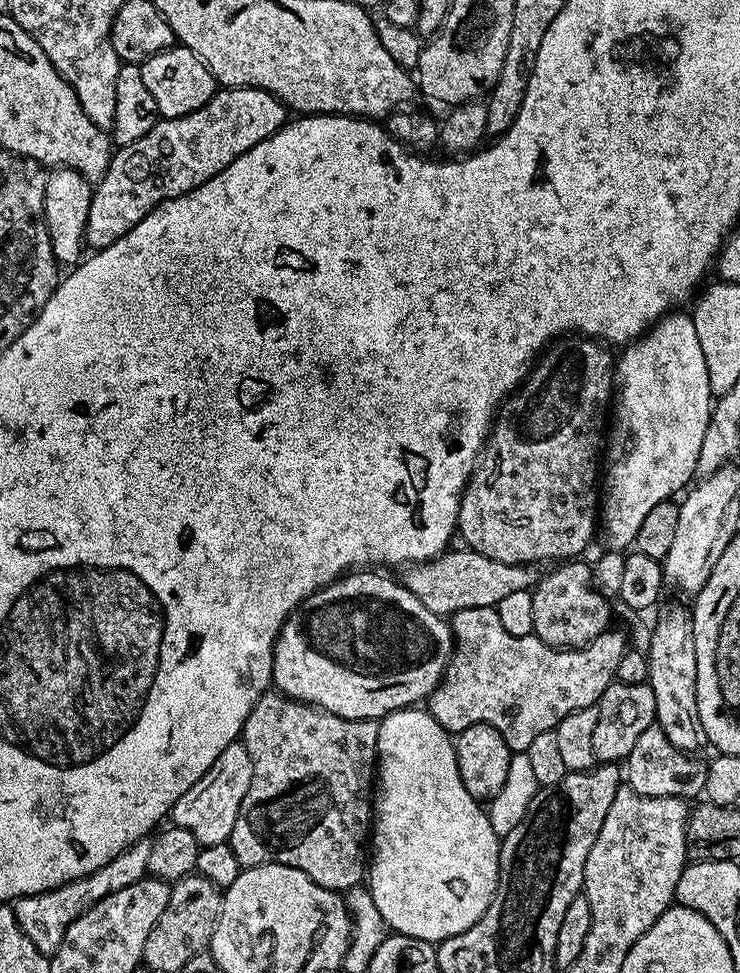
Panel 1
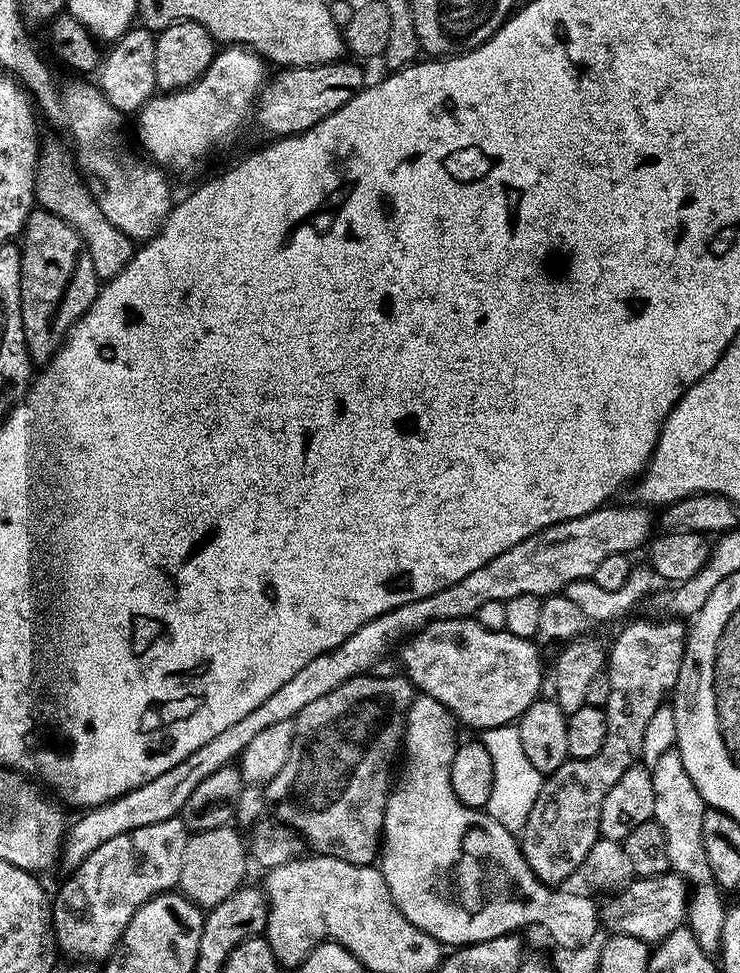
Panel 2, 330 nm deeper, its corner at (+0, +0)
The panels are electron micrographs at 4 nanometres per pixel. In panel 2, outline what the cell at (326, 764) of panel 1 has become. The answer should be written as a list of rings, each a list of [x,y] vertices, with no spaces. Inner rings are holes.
[[[365,674],[356,676],[353,680],[342,682],[338,690],[330,690],[330,694],[322,694],[322,698],[317,698],[315,702],[310,702],[296,715],[294,721],[294,731],[292,733],[292,749],[290,758],[286,758],[286,766],[274,774],[274,778],[266,785],[266,804],[271,815],[288,828],[294,829],[299,834],[300,839],[313,853],[321,856],[333,856],[339,860],[345,860],[351,864],[372,864],[377,859],[381,851],[382,833],[384,830],[384,811],[390,791],[390,776],[388,771],[392,768],[392,759],[397,759],[402,748],[404,739],[404,725],[408,723],[408,711],[414,699],[414,685],[407,675],[400,676],[372,676],[376,674]]]

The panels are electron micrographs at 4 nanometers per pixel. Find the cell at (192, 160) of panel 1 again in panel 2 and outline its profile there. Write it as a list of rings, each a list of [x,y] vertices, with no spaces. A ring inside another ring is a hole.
[[[344,63],[311,64],[305,68],[277,71],[280,73],[261,87],[254,104],[254,116],[256,112],[257,122],[269,132],[269,137],[294,136],[305,132],[357,96],[366,84],[364,72],[356,64]]]

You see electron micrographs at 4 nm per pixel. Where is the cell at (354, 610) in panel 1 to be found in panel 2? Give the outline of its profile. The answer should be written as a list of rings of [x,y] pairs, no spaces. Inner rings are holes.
[[[463,616],[457,620],[432,620],[424,628],[420,629],[419,632],[407,637],[403,641],[402,647],[399,649],[400,660],[404,663],[403,671],[406,673],[409,680],[412,681],[413,685],[423,695],[434,698],[441,704],[444,708],[448,709],[452,713],[453,717],[461,725],[469,724],[472,728],[477,728],[477,730],[483,730],[486,728],[493,728],[494,726],[502,726],[503,724],[510,724],[516,721],[519,721],[520,715],[523,714],[529,706],[534,703],[535,700],[541,695],[540,692],[540,683],[545,683],[546,672],[540,669],[540,652],[535,648],[535,643],[532,640],[523,640],[518,638],[514,634],[509,632],[495,632],[494,630],[486,630],[486,626],[479,624],[475,618],[469,618]]]

